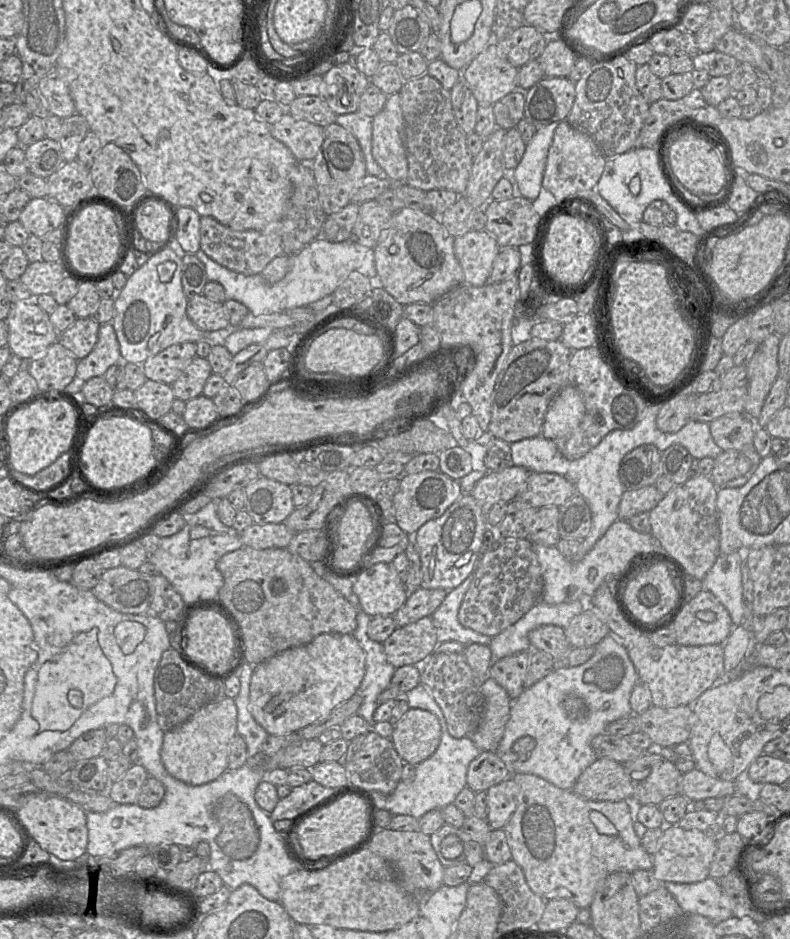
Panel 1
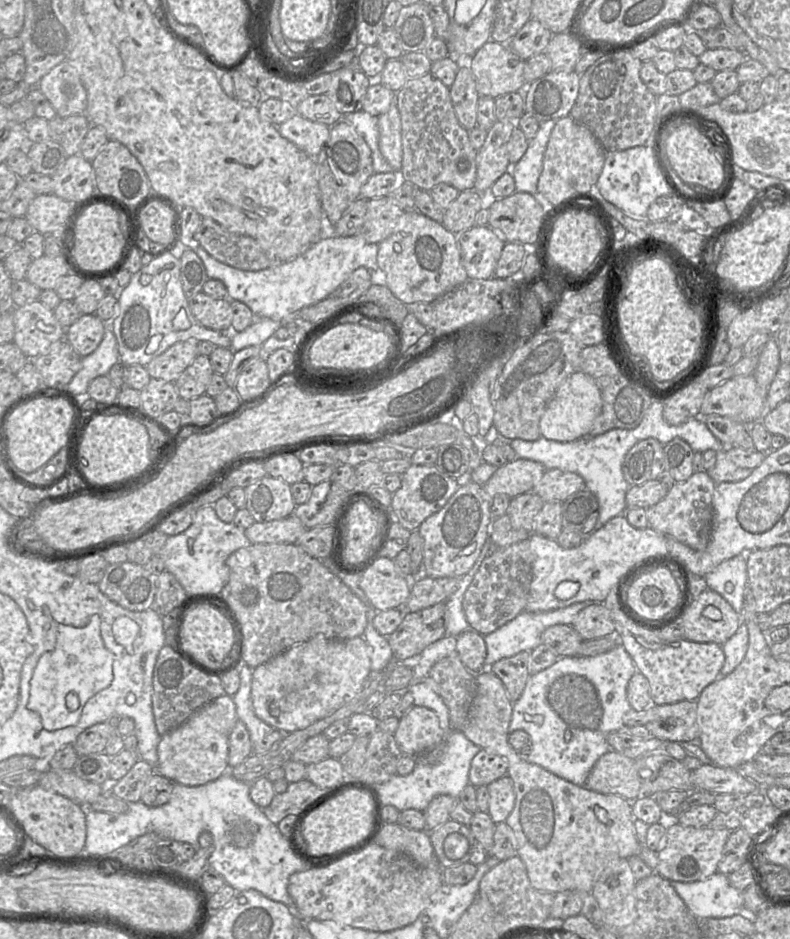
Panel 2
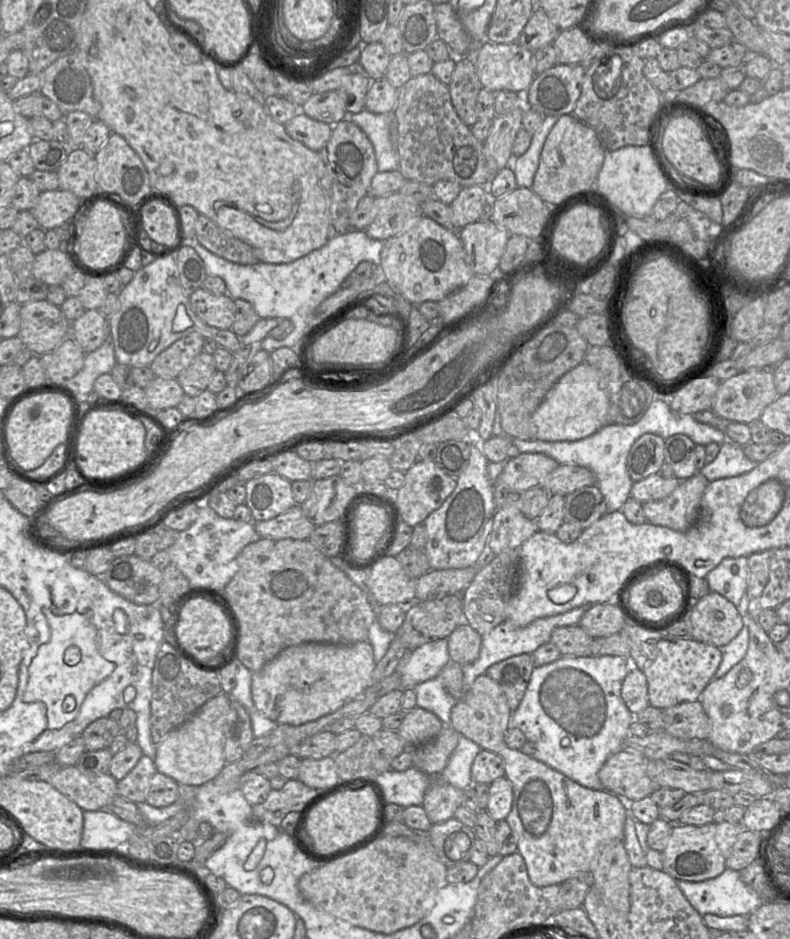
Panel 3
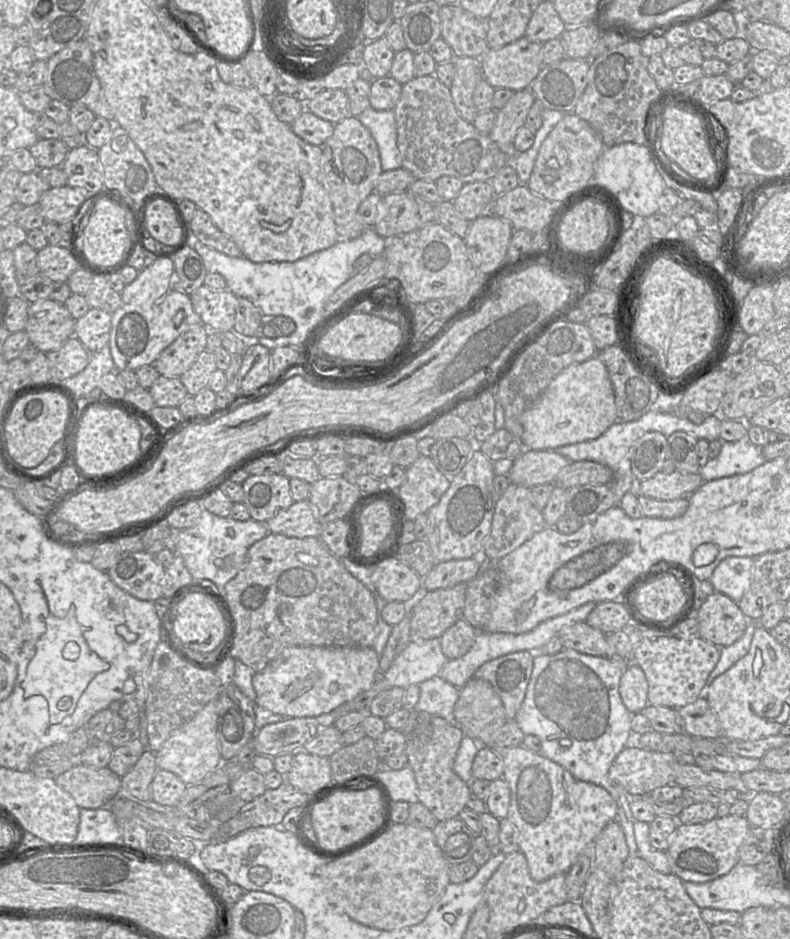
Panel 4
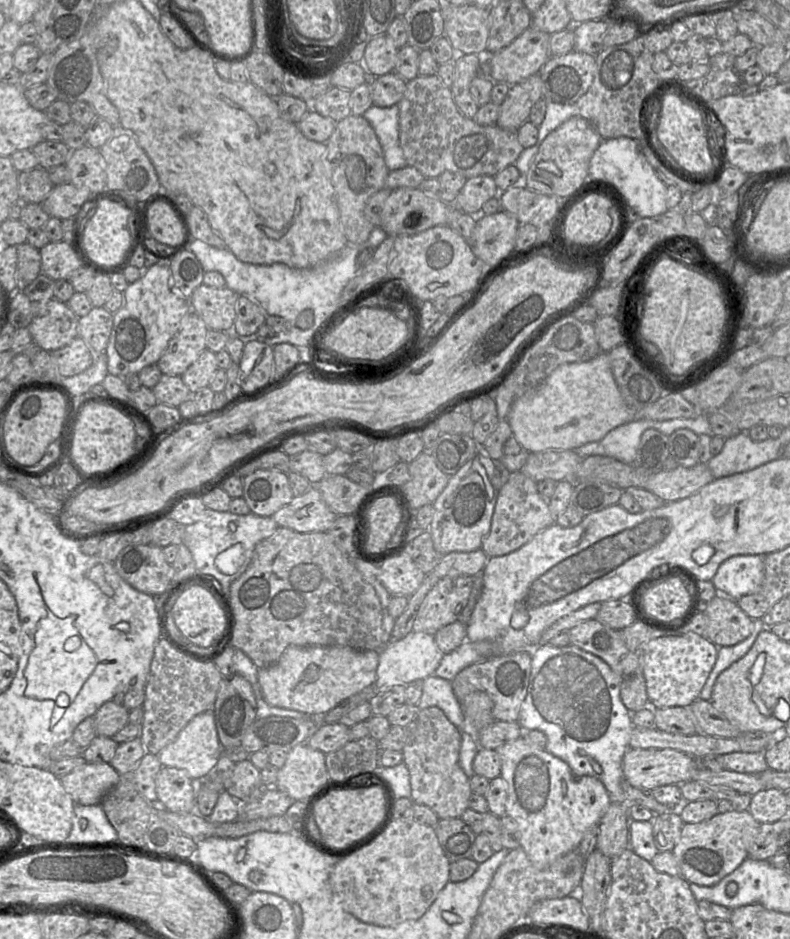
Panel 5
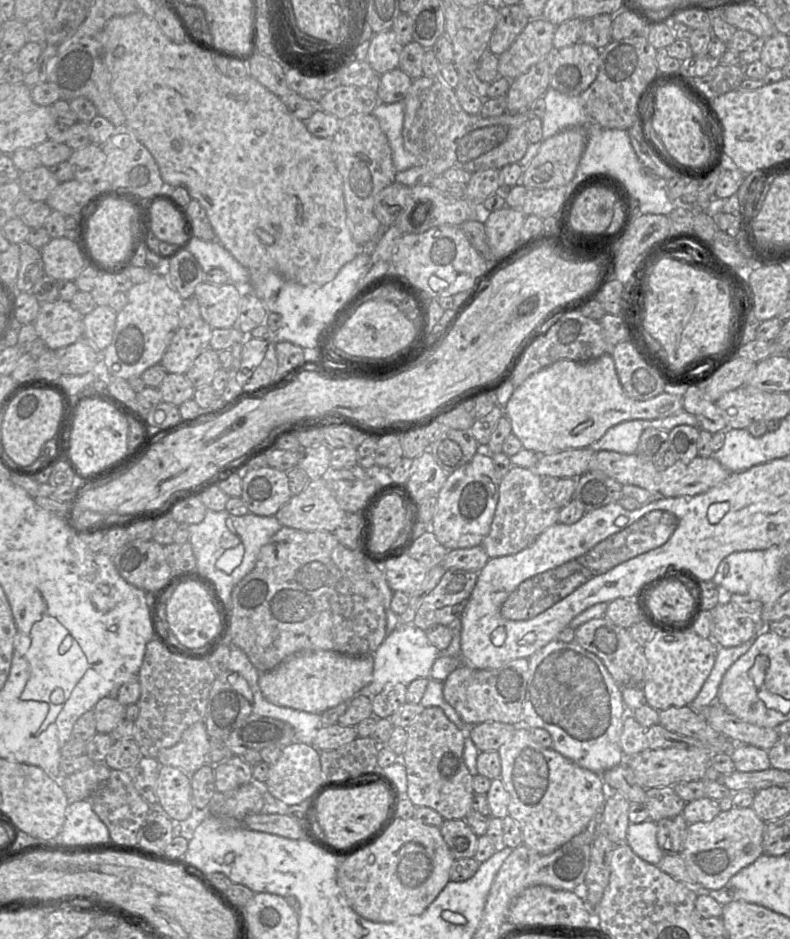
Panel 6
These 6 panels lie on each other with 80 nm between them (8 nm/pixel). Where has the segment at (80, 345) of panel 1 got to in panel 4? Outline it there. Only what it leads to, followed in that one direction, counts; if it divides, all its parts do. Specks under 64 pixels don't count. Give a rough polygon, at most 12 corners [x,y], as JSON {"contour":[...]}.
{"contour":[[90,308],[74,336],[90,353],[108,344],[111,316]]}

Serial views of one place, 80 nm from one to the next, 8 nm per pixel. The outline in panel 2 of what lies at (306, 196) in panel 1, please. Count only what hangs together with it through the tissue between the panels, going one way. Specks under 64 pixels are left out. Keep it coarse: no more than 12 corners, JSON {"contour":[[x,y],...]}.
{"contour":[[201,218],[197,240],[212,257],[259,271],[272,260],[254,238]]}

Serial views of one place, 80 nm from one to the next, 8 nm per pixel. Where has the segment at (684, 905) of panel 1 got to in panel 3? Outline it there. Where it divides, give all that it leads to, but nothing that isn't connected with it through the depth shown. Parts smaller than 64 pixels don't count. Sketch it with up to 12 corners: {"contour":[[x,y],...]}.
{"contour":[[739,872],[677,880],[705,914],[749,916],[765,902]]}

